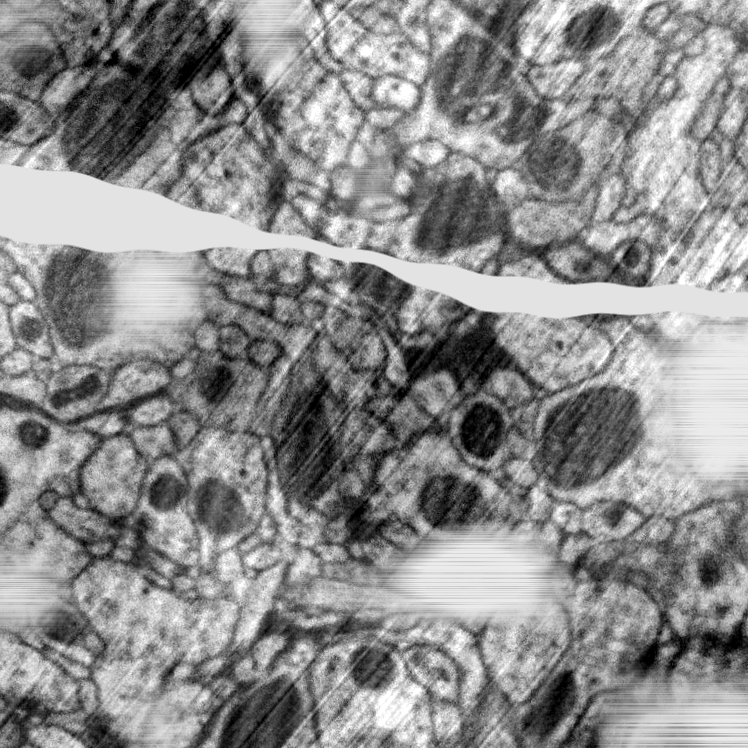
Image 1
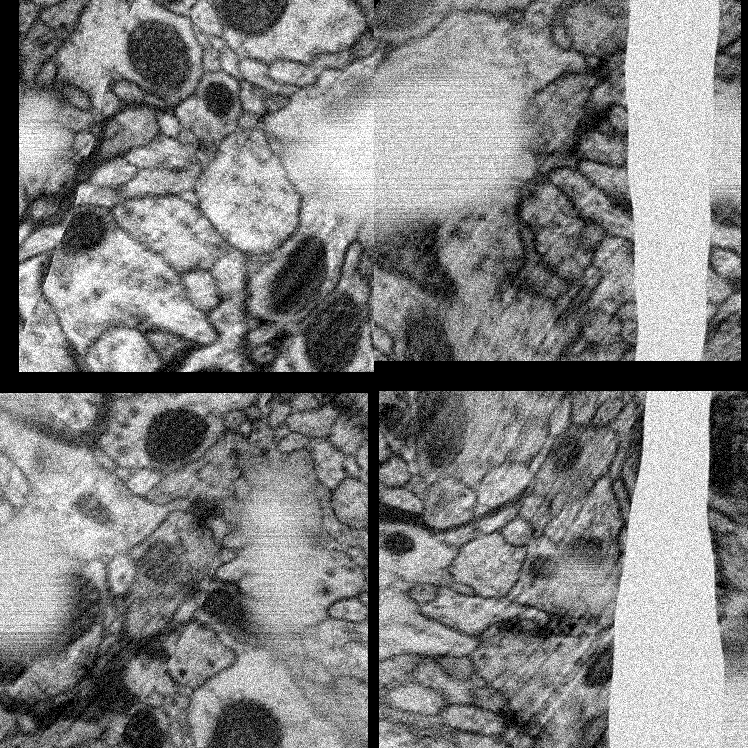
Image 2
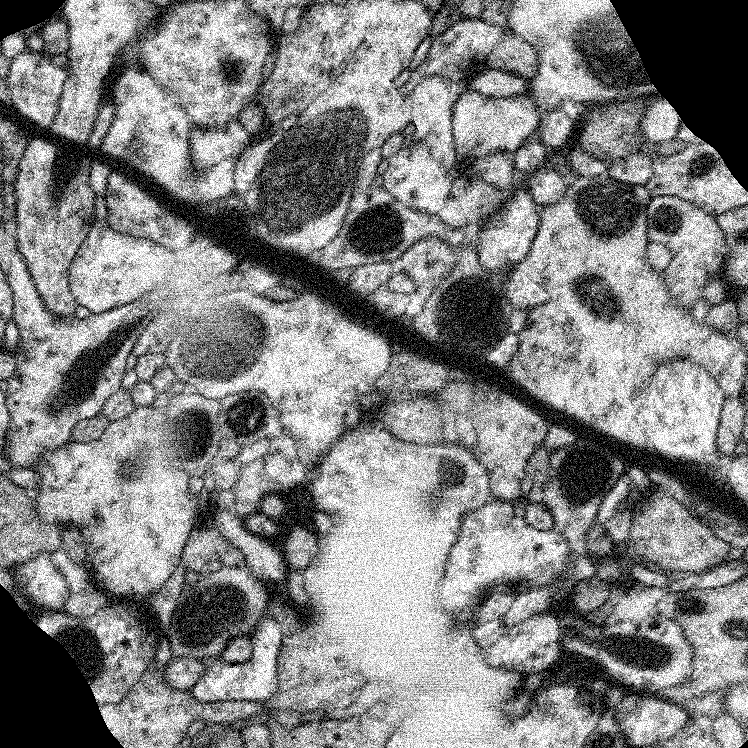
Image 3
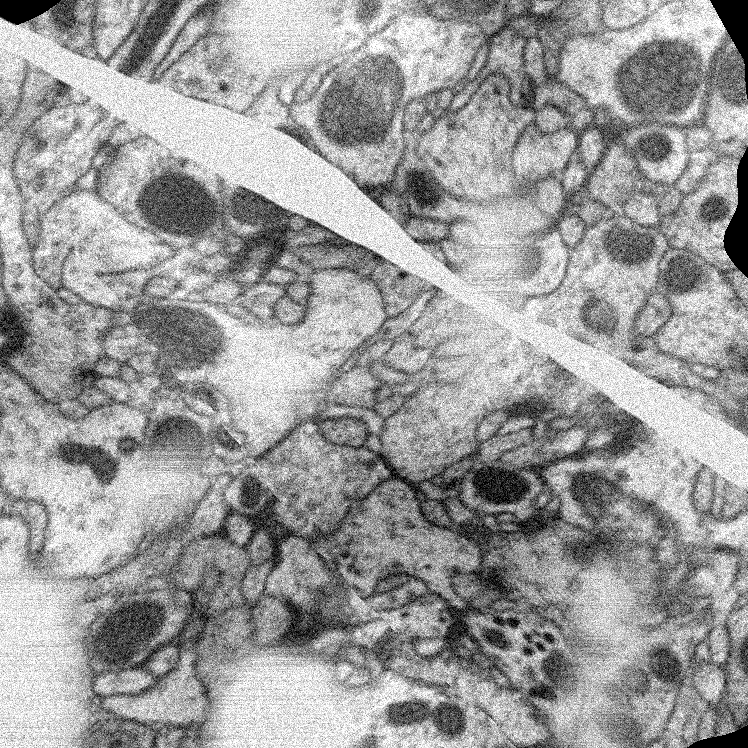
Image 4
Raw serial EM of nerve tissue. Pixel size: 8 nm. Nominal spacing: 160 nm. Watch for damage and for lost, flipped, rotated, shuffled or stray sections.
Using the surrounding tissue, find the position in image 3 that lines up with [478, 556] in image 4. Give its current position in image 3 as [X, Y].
[583, 560]

